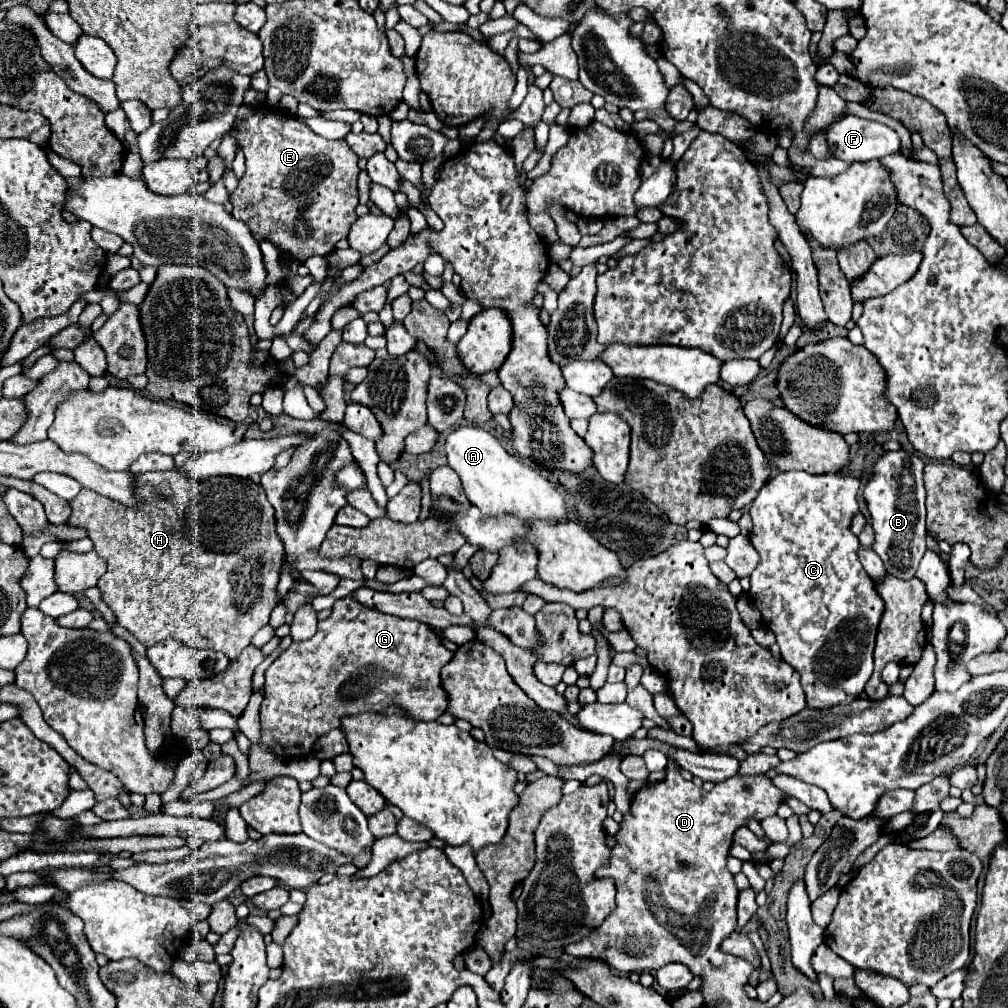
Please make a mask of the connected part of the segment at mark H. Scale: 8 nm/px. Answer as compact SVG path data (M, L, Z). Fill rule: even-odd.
M172 468L166 472L144 472L144 474L132 474L134 476L134 496L138 496L142 502L138 506L122 506L120 502L114 502L106 496L100 496L92 490L82 490L72 502L72 514L66 520L66 526L72 528L84 528L86 536L94 542L94 550L108 560L108 572L98 580L98 588L102 592L102 600L114 610L118 622L146 647L153 646L168 638L173 638L192 646L192 648L212 648L224 652L230 660L238 658L240 652L250 644L250 638L268 624L270 612L280 604L280 596L276 592L280 570L284 564L284 544L280 536L276 534L276 518L274 508L266 500L264 488L258 482L252 482L250 478L240 476L218 476L208 480L194 480L180 468Z

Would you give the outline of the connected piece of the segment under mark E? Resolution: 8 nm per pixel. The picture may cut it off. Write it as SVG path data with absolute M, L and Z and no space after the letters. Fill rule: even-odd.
M242 104L234 126L236 146L246 158L246 172L230 196L232 216L246 222L258 242L270 240L278 252L298 260L300 264L310 256L328 256L334 252L334 244L346 238L350 224L358 218L354 212L358 206L358 156L346 148L346 140L326 140L314 134L296 116L286 116L280 109L277 111L267 105L252 108Z

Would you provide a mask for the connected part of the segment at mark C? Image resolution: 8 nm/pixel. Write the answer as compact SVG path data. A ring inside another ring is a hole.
M780 472L776 478L772 478L758 494L758 498L752 502L750 506L750 516L754 522L754 528L750 532L750 542L752 546L758 550L760 554L760 564L758 568L752 572L750 576L750 590L748 590L748 598L752 600L752 604L762 612L762 620L764 624L774 632L776 642L780 646L780 654L782 658L794 666L800 672L802 678L802 688L806 694L806 702L808 708L832 708L838 704L850 704L852 700L856 700L862 692L864 686L868 682L868 678L872 676L874 670L874 660L872 660L872 652L874 652L874 636L878 632L878 620L882 616L882 598L878 596L874 582L870 580L870 576L866 574L866 570L862 568L860 560L858 560L858 538L850 532L850 522L854 518L854 514L858 514L858 502L856 502L856 492L860 488L860 482L844 472L834 472L834 474L806 474L806 472Z

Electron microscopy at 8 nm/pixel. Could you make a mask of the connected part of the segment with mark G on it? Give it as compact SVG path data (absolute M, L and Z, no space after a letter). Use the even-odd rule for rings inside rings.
M348 594L332 606L332 614L318 622L318 632L304 642L292 642L288 650L280 654L278 660L266 670L264 702L260 706L262 740L260 744L270 748L278 760L310 754L314 750L314 740L324 732L340 726L340 720L348 714L360 714L362 710L380 710L382 706L398 704L416 720L436 720L448 708L448 692L442 688L440 670L452 660L452 652L442 644L438 634L418 622L408 618L396 618L382 614L378 610L358 604L358 600ZM278 736L290 736L290 746L278 742Z

